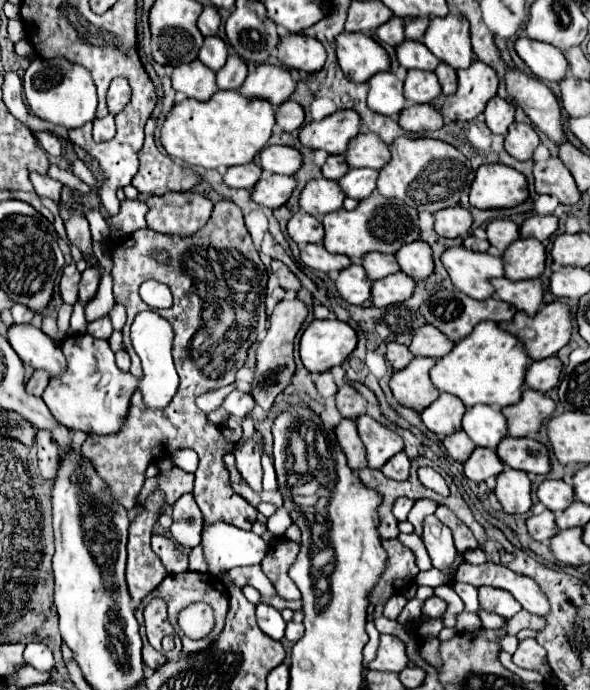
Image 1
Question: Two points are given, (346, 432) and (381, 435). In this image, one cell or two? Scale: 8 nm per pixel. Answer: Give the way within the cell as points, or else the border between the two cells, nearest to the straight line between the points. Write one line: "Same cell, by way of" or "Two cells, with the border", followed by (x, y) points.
Two cells, with the border (355, 419), (358, 434), (366, 447), (367, 467)

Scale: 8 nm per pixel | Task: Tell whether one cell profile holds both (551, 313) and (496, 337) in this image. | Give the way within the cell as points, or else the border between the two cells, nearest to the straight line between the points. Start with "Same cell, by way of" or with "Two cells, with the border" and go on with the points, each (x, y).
Two cells, with the border (499, 323), (504, 330), (511, 332), (514, 336), (524, 341), (526, 352), (533, 361)

